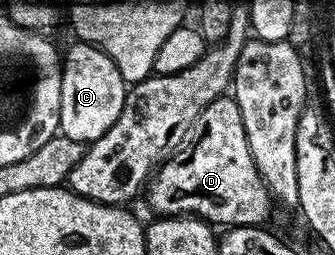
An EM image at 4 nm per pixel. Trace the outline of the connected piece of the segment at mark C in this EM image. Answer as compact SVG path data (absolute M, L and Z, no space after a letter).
M75 44L62 57L58 129L65 137L91 143L106 135L106 131L114 127L118 115L122 115L126 83L111 57L107 57L95 45Z

